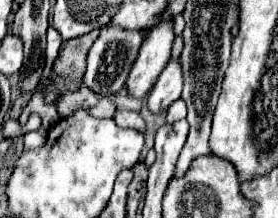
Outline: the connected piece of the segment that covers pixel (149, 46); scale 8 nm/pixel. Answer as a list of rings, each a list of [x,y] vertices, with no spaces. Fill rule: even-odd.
[[[172,20],[160,22],[150,30],[150,36],[146,38],[142,52],[138,54],[138,60],[134,62],[134,68],[128,74],[126,80],[128,96],[144,98],[152,90],[160,72],[166,68],[170,60],[172,42],[174,42]]]

